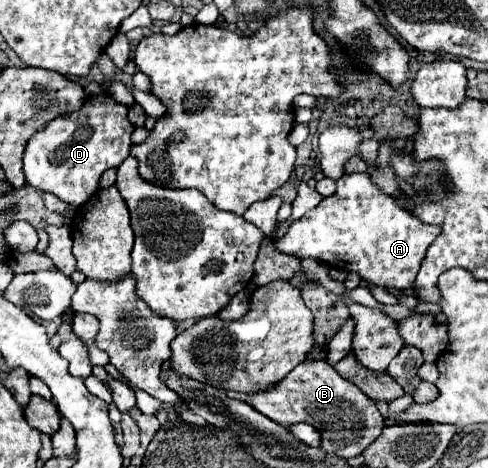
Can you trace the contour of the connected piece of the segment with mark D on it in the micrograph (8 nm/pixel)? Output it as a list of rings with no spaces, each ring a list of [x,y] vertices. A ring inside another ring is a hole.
[[[106,92],[92,96],[80,110],[54,118],[30,138],[24,150],[26,182],[36,190],[58,196],[62,202],[82,206],[98,190],[100,176],[130,154],[132,130],[126,106],[114,102]]]

